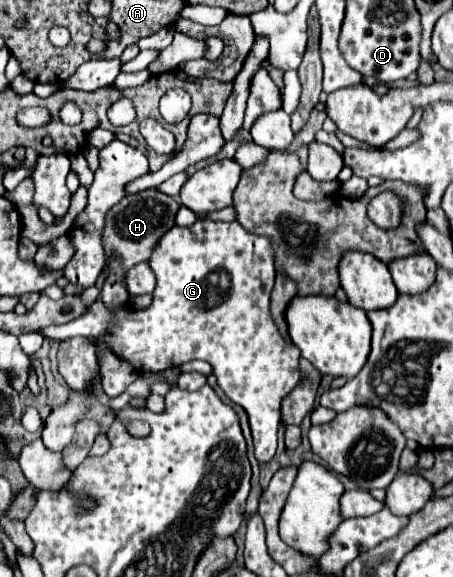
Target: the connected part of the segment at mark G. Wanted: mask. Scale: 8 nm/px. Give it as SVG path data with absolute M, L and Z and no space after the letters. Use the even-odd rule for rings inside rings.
M206 218L196 220L194 226L190 228L174 226L172 230L168 230L164 238L158 242L148 262L158 278L154 300L148 308L138 310L132 306L120 306L112 310L104 306L104 302L96 300L80 318L58 326L48 326L40 334L56 340L72 336L102 336L104 342L110 346L110 350L118 358L126 360L140 374L162 372L166 368L174 368L190 360L210 362L218 378L218 386L224 390L224 394L248 412L256 460L260 464L268 464L276 452L276 432L280 426L280 400L294 386L298 386L302 378L298 372L300 350L294 344L284 342L268 312L270 292L276 276L272 242L268 238L260 238L246 232L236 220L214 222Z

